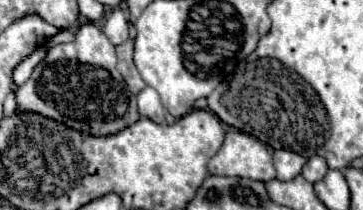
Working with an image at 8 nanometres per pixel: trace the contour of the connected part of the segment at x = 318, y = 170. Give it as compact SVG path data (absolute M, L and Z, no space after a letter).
M313 155L313 157L307 159L307 163L305 163L301 175L303 175L309 183L315 183L315 181L321 181L327 171L329 171L329 167L327 167L325 159L319 157L319 155Z

